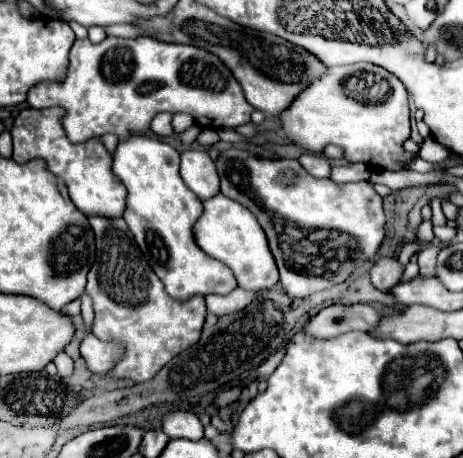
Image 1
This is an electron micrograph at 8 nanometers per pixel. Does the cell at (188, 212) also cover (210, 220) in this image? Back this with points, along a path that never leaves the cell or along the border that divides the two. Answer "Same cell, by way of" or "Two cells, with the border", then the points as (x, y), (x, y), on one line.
Two cells, with the border (202, 201), (203, 214), (194, 224), (194, 240), (208, 256), (220, 260), (220, 262), (227, 264), (232, 269), (239, 287)

